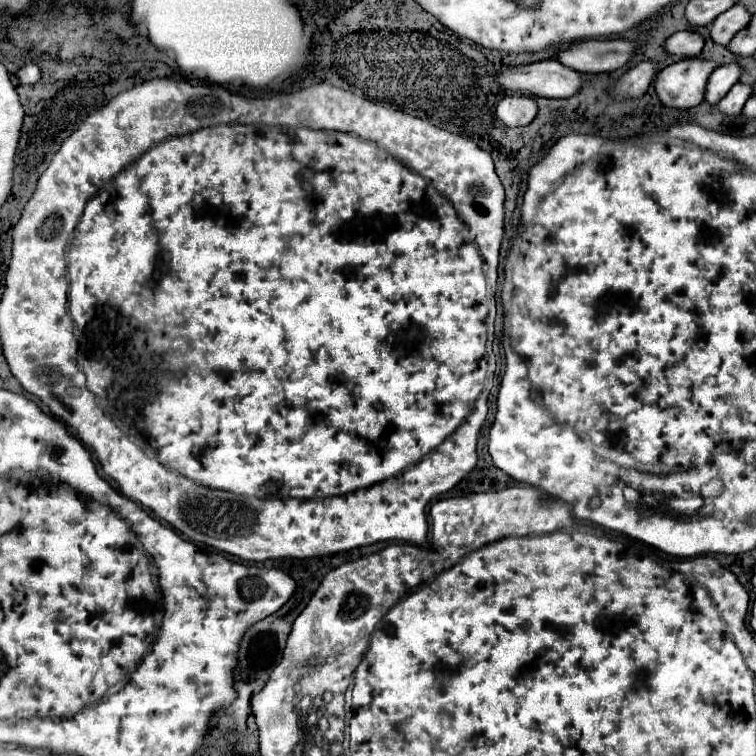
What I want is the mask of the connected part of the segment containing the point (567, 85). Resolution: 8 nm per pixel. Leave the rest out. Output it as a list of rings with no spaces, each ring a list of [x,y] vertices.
[[[542,60],[524,66],[510,66],[494,78],[504,90],[522,90],[544,98],[568,98],[582,86],[582,74],[568,70],[558,60]]]

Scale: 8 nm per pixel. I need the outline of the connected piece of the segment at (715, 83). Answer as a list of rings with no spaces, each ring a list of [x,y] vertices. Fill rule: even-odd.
[[[728,64],[728,66],[716,68],[708,78],[704,102],[718,104],[722,100],[722,96],[738,82],[738,78],[740,78],[740,66],[738,64]]]

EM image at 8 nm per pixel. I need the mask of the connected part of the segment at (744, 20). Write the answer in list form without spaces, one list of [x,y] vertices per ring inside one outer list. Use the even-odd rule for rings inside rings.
[[[732,6],[730,10],[722,12],[712,24],[710,24],[710,38],[716,42],[716,44],[722,44],[726,46],[734,34],[738,30],[742,30],[748,22],[750,22],[750,12],[748,10],[742,10],[742,6]]]

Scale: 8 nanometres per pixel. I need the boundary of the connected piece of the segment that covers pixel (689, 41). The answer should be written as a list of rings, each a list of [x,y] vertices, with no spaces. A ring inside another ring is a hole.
[[[690,30],[676,32],[670,38],[666,38],[666,42],[664,42],[664,50],[668,54],[682,56],[682,58],[698,56],[702,46],[704,46],[704,38],[700,34],[696,34],[696,32],[690,32]]]

